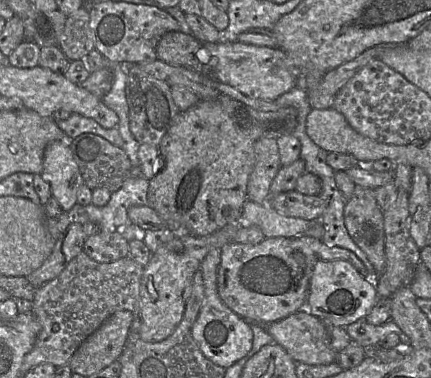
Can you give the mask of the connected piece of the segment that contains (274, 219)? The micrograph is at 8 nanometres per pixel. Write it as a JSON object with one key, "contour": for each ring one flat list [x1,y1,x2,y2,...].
{"contour":[[248,200,243,205,240,217,234,222,228,222,228,224,237,224,240,228,258,226,266,238,297,237,311,226,311,222,308,220,287,217,279,214,267,204,256,204]]}

